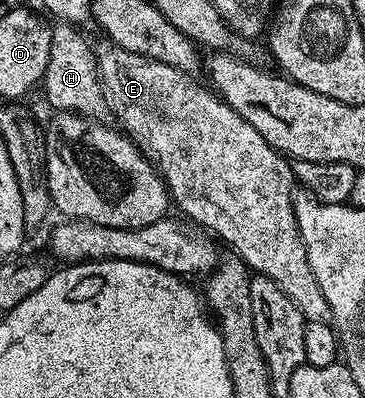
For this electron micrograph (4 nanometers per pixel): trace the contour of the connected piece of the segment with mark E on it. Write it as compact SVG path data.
M109 45L106 48L97 55L97 73L101 77L101 96L105 98L106 108L111 115L113 111L124 134L151 156L165 180L172 202L186 215L184 218L212 233L222 244L225 242L233 247L232 254L242 259L250 272L271 277L271 281L295 301L306 320L319 321L328 316L329 306L315 281L315 273L311 273L307 249L293 212L295 176L290 160L267 145L267 141L263 141L263 137L259 137L259 133L255 133L255 129L251 129L251 125L247 125L247 121L243 121L243 117L239 117L239 113L230 109L208 86L200 87L192 74L139 53L124 51L121 47Z

